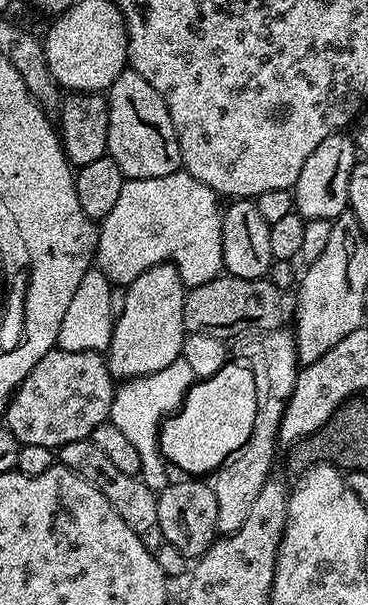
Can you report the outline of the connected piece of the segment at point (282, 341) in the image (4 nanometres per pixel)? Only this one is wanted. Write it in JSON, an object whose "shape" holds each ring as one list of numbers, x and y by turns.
{"shape":[[289,329,254,332,249,336,239,337,237,342,239,354,237,357,244,360,254,373,258,407,250,446,243,450,238,458,231,459,224,468,217,470,212,478,216,492,216,524,218,534,222,536,234,534,244,524,244,520,248,520,248,512,252,508,252,503,256,501,256,496,260,496,260,488,264,488,264,484,271,477,274,449,279,449,280,446,278,441,280,420,284,416,286,401,290,398,300,369,294,336]]}

